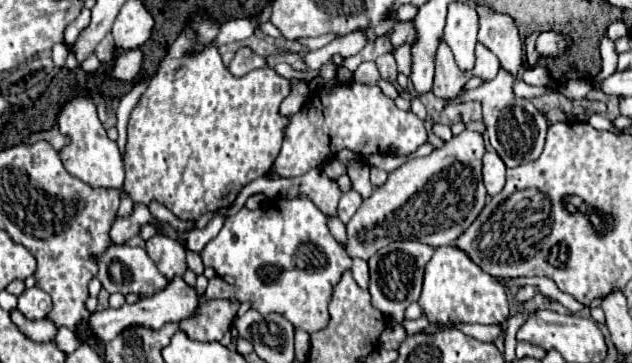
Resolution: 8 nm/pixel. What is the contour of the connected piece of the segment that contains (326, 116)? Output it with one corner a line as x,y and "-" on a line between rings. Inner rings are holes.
350,82
348,86
336,84
334,88
320,88
318,98
312,92
308,102
308,108
294,114
284,128
282,150
274,160
274,172
278,176
294,178
306,174
312,168
322,168
324,158
330,160
344,148
364,156
408,156
416,152
428,138
424,122
416,114
396,108
394,100
384,96
380,86
358,82

